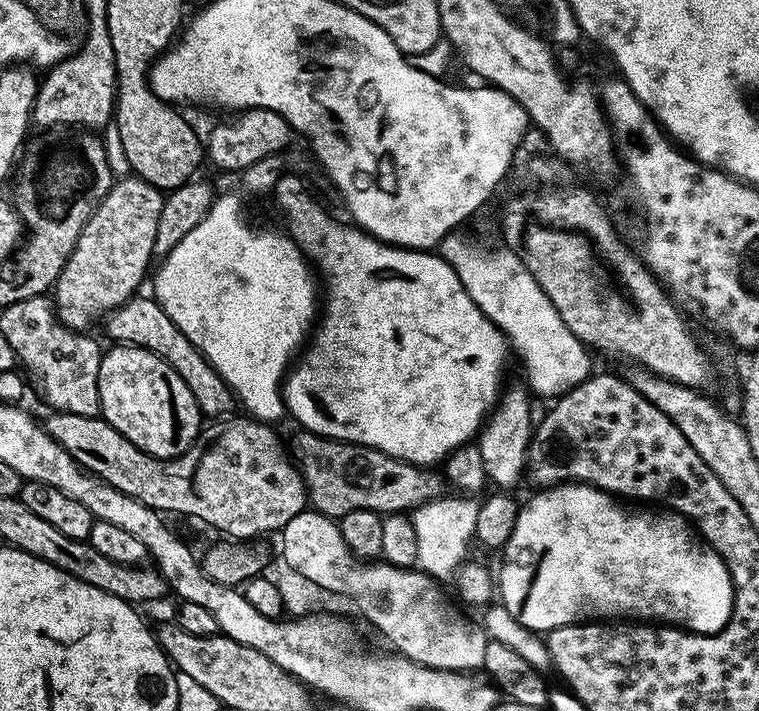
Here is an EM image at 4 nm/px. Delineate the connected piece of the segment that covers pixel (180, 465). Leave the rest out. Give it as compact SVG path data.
M55 410L47 413L48 417L43 417L42 423L45 430L50 434L50 438L54 438L54 442L58 442L58 446L62 446L62 450L66 450L66 454L70 454L70 458L74 458L74 462L78 462L81 468L86 472L92 473L100 480L105 480L110 486L114 486L118 490L122 490L122 494L130 494L130 498L134 498L138 502L142 502L146 506L150 506L156 512L161 514L169 514L173 512L176 516L193 516L196 520L201 520L204 524L209 524L212 528L217 528L220 532L225 532L225 537L231 538L236 542L251 541L251 536L264 536L267 532L273 534L279 533L286 526L286 522L290 522L290 518L294 518L299 512L305 511L308 504L308 491L304 489L304 480L300 476L300 469L290 459L289 453L286 451L286 444L280 441L280 436L275 432L271 423L263 420L254 420L247 414L229 415L227 418L217 419L209 426L201 427L200 434L196 441L182 453L181 456L175 456L169 460L160 460L157 456L146 454L138 446L134 446L134 442L130 442L118 430L114 430L114 426L110 426L107 420L100 416L83 416L82 414L70 414L69 412L57 412Z

